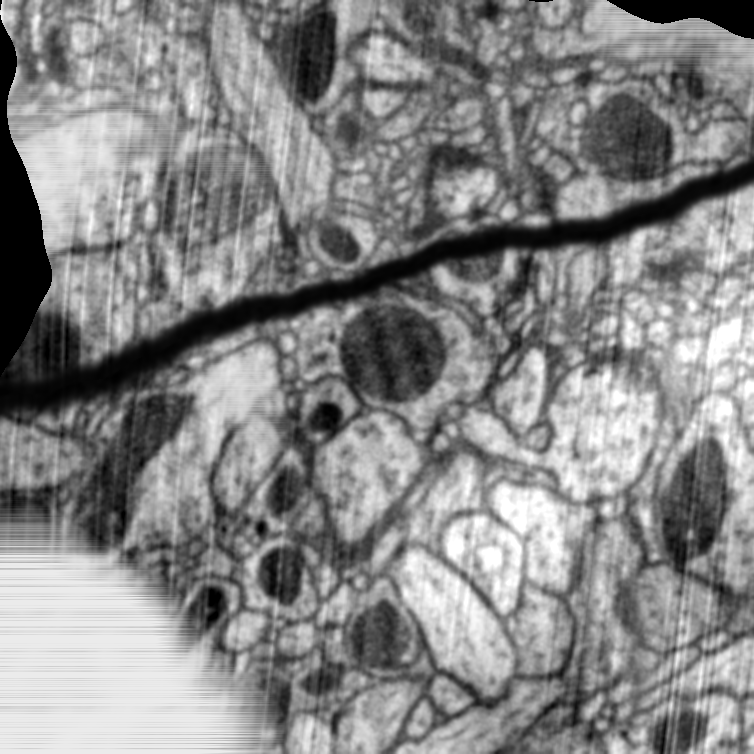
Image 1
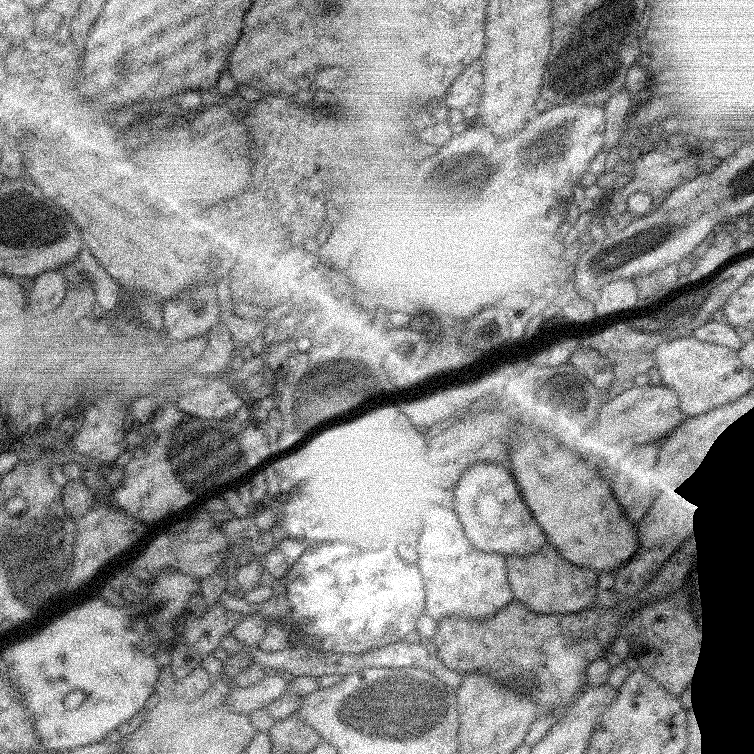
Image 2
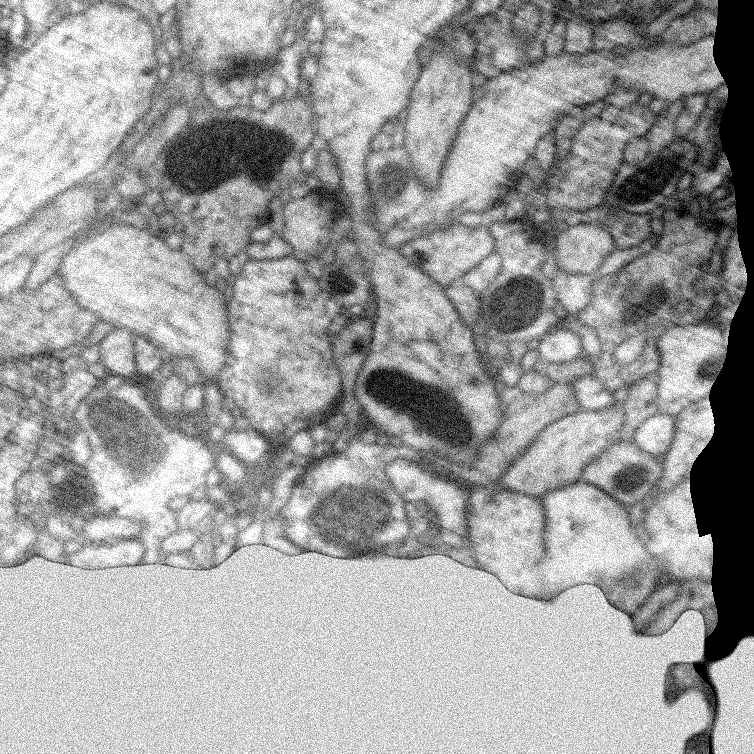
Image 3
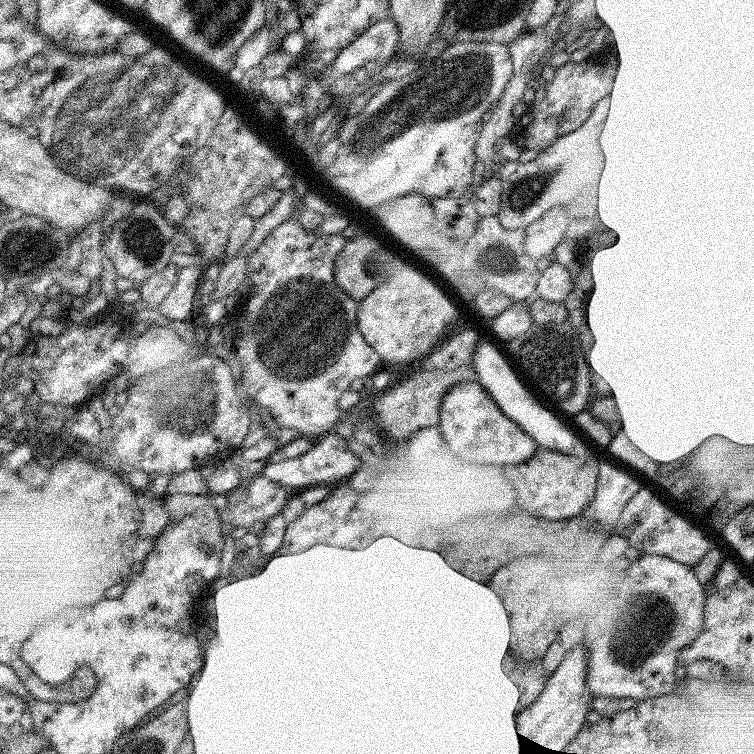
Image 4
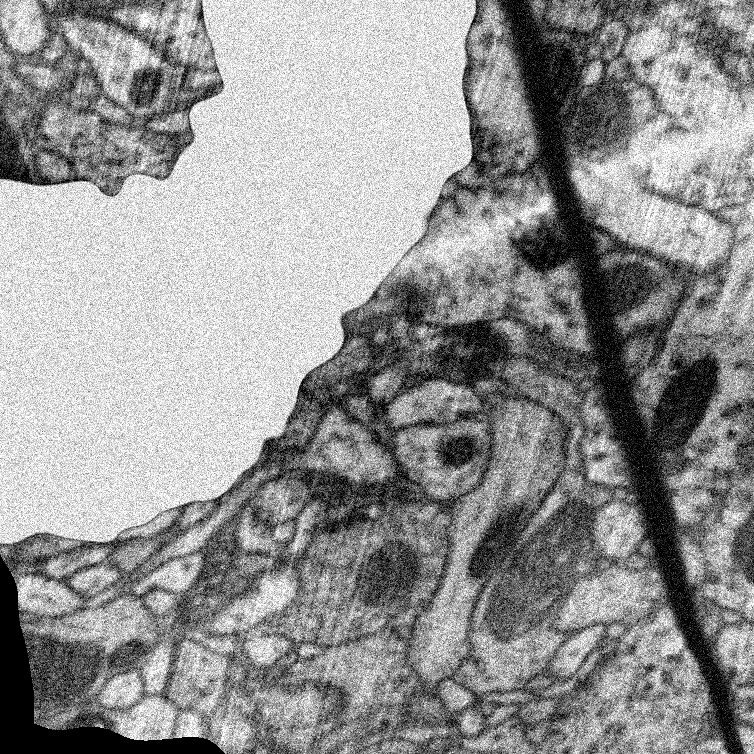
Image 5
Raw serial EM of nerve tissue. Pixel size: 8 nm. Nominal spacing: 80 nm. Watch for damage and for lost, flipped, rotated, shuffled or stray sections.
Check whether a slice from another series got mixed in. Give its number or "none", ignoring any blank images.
5

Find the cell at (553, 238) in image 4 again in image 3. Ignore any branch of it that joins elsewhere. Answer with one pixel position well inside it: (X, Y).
(578, 250)

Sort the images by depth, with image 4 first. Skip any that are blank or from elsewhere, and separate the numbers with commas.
4, 1, 2, 3

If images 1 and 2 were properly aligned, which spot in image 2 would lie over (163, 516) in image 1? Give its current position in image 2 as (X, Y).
(532, 211)

